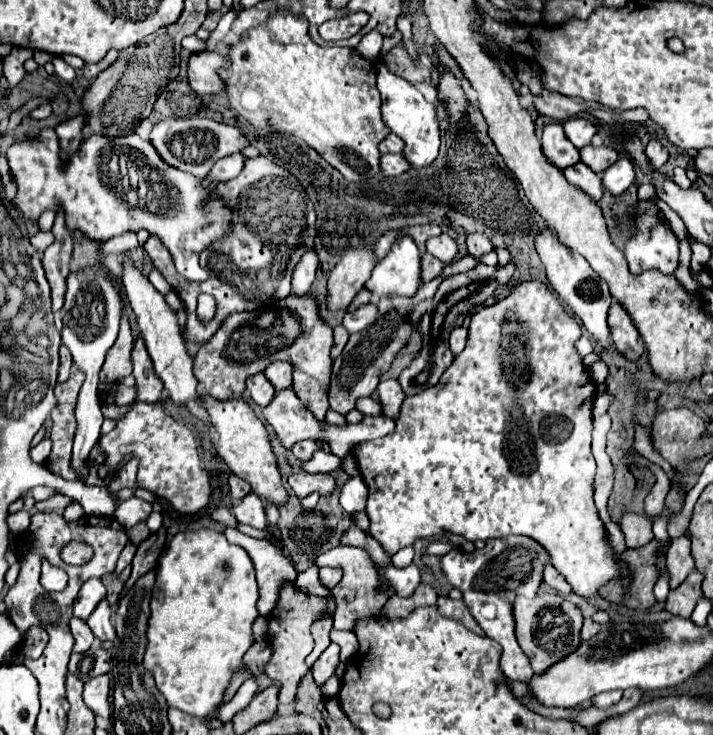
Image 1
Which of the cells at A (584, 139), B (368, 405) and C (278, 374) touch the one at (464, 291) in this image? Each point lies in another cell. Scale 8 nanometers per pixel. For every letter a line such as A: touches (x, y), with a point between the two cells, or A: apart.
A: apart
B: apart
C: apart

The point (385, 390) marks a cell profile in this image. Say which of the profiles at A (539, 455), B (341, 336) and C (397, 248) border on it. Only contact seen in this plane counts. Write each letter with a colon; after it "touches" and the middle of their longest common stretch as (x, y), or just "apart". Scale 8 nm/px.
A: touches (399, 408)
B: apart
C: apart

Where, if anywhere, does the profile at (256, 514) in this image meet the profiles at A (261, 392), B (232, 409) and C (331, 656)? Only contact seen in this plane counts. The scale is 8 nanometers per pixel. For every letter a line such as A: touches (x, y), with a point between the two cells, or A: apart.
A: apart
B: touches (258, 495)
C: apart

